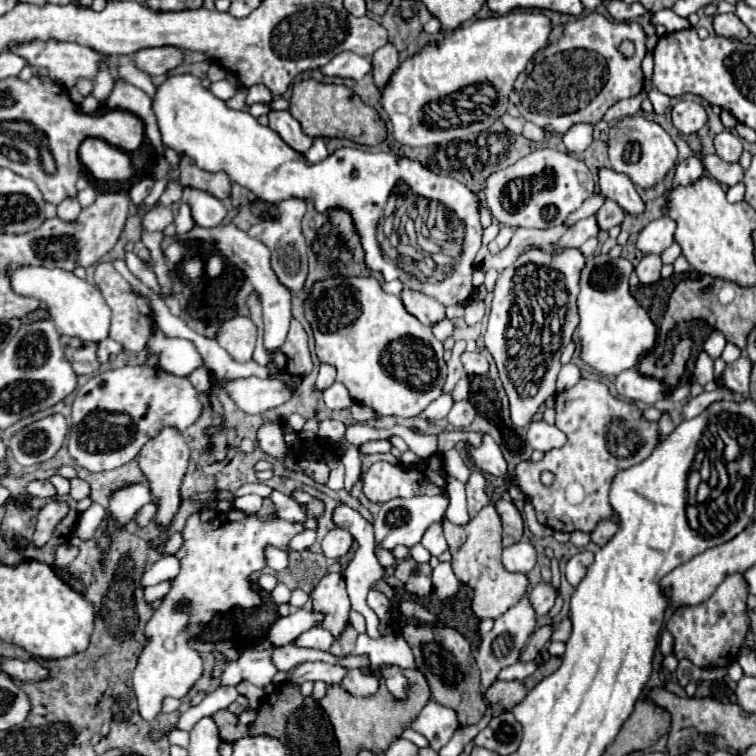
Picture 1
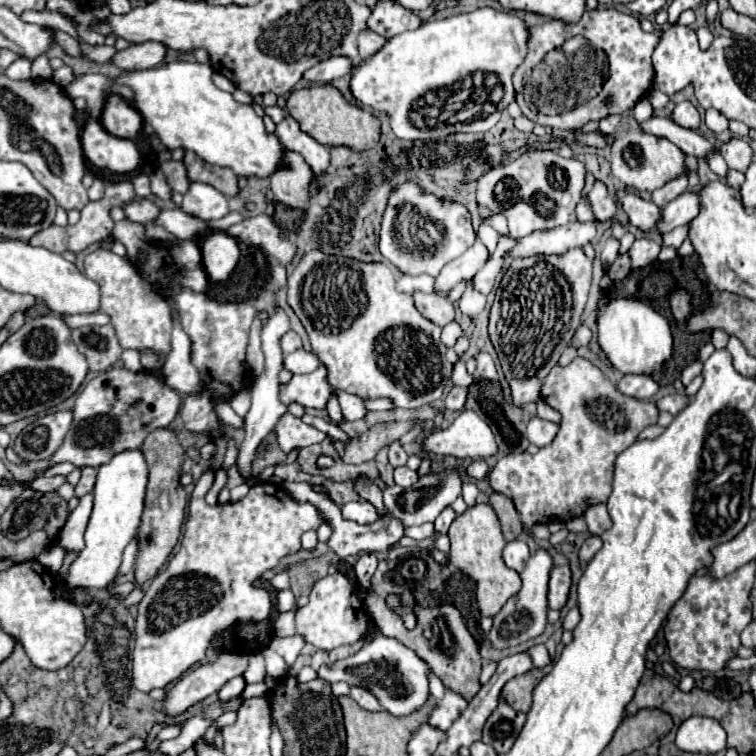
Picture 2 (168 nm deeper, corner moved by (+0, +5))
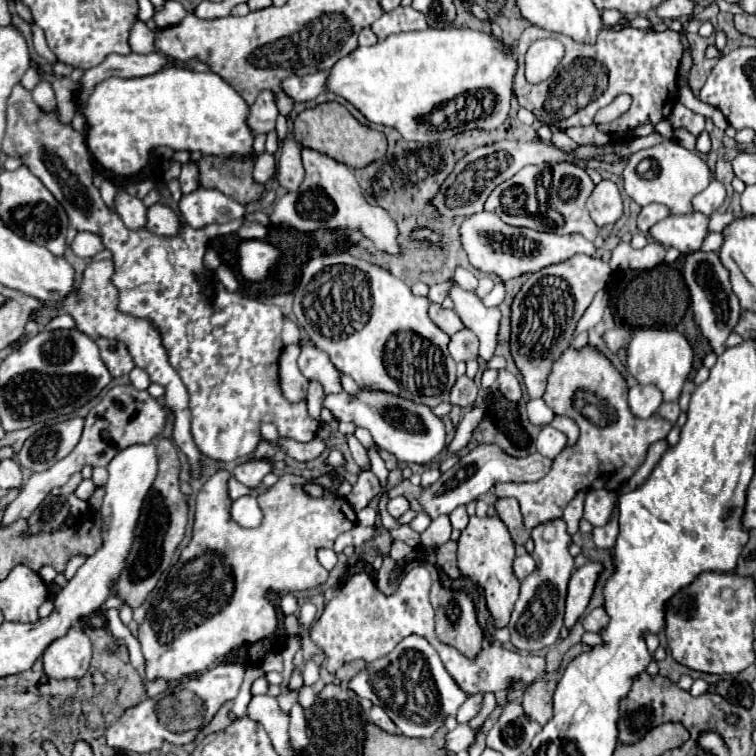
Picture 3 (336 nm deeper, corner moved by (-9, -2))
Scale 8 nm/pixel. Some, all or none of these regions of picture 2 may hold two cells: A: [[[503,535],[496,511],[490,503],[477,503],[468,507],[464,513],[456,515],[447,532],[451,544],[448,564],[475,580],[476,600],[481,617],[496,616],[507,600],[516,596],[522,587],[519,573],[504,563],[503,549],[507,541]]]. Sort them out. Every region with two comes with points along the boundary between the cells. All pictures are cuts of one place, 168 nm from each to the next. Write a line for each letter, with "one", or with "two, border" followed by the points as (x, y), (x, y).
A: one

